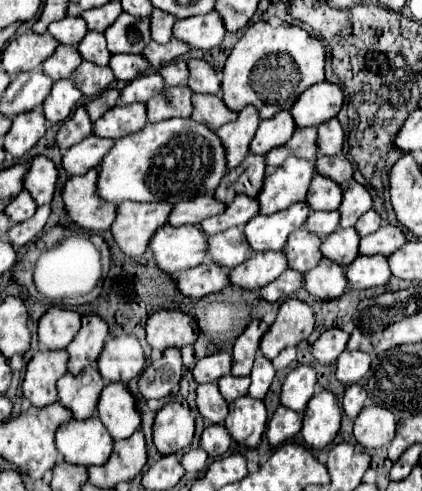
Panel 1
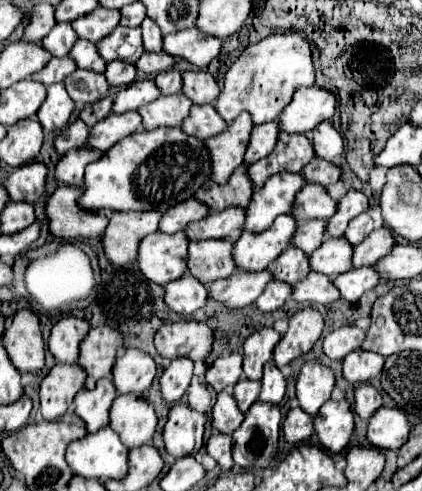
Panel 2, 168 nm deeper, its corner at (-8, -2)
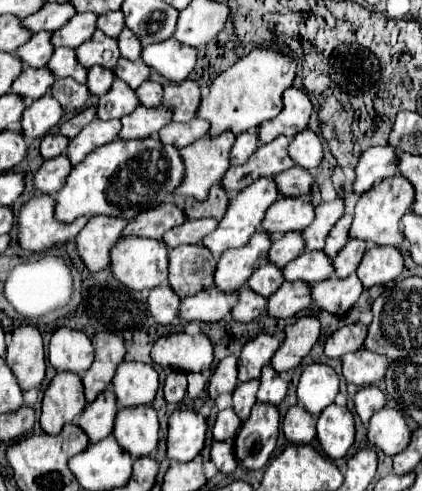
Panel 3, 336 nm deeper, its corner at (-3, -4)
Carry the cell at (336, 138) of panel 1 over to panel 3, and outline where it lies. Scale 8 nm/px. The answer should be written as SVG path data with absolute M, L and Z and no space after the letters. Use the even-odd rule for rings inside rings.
M303 130L297 132L289 144L289 156L291 160L295 160L295 164L299 168L305 170L313 170L319 166L321 158L323 158L323 142L321 138L317 138L311 130Z

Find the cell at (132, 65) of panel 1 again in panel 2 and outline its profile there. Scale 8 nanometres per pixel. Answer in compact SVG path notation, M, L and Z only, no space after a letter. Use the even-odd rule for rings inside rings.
M108 62L106 66L106 78L110 82L110 86L128 86L134 82L136 78L136 66L128 64L128 62Z

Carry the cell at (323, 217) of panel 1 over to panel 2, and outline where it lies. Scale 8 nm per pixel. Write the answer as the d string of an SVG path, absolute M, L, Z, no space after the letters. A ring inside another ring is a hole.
M304 220L298 222L296 234L292 238L292 244L302 248L306 254L312 254L324 240L324 230L326 230L326 220Z

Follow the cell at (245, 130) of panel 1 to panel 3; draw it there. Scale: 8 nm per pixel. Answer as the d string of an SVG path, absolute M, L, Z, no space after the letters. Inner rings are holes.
M225 132L217 138L201 138L181 148L185 176L183 184L175 188L175 196L189 196L195 200L207 200L209 188L217 184L229 168L229 150L235 136Z

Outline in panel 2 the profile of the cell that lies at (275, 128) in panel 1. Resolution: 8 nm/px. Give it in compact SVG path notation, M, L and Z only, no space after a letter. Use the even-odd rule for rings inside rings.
M268 122L268 124L260 124L252 130L252 136L250 136L250 144L248 144L248 150L246 150L246 162L252 164L252 162L258 162L262 158L266 158L276 142L278 142L278 136L280 136L280 124L278 122Z

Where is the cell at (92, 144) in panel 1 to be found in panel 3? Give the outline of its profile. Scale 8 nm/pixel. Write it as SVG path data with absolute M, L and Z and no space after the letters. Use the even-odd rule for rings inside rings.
M65 154L51 158L51 160L45 160L43 166L33 174L35 190L41 192L41 194L55 196L63 188L63 182L67 180L71 168L73 166L71 166L71 162L67 160Z

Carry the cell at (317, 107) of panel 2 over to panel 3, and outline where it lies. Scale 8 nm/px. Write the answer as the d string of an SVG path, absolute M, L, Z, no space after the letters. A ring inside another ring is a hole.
M287 88L287 92L283 92L283 110L279 112L279 116L263 122L257 128L257 138L261 144L267 144L281 134L293 138L297 132L307 128L309 116L311 116L311 102L307 94L297 88Z

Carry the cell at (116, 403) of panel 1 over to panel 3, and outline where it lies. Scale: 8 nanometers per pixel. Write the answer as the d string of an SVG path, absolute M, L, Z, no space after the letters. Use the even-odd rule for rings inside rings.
M153 406L121 408L117 412L113 436L131 456L143 458L159 446L159 420Z

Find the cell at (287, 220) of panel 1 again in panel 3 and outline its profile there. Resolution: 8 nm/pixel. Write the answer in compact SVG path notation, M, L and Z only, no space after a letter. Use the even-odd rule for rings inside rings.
M259 230L243 248L233 248L221 254L215 268L215 288L221 292L237 292L249 276L267 260L271 240Z

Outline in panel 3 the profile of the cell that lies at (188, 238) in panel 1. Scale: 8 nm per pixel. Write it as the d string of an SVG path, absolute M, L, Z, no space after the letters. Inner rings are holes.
M127 236L111 248L113 276L129 290L145 292L167 282L167 246L161 240Z

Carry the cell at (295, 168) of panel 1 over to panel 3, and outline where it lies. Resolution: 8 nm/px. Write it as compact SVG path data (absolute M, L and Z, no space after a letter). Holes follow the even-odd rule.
M259 178L255 180L253 184L249 184L247 188L243 188L237 196L233 196L229 200L229 206L227 206L227 212L225 216L219 220L219 226L207 234L203 238L203 246L207 246L211 250L211 254L217 258L221 256L225 250L231 250L231 248L241 248L249 242L251 234L259 228L263 216L265 216L265 210L279 198L279 192L275 188L275 182L273 178Z

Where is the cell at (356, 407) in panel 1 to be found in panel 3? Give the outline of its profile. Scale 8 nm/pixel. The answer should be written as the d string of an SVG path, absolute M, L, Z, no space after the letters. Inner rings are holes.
M365 386L355 394L355 410L361 422L367 426L371 416L385 406L385 394L377 386Z

